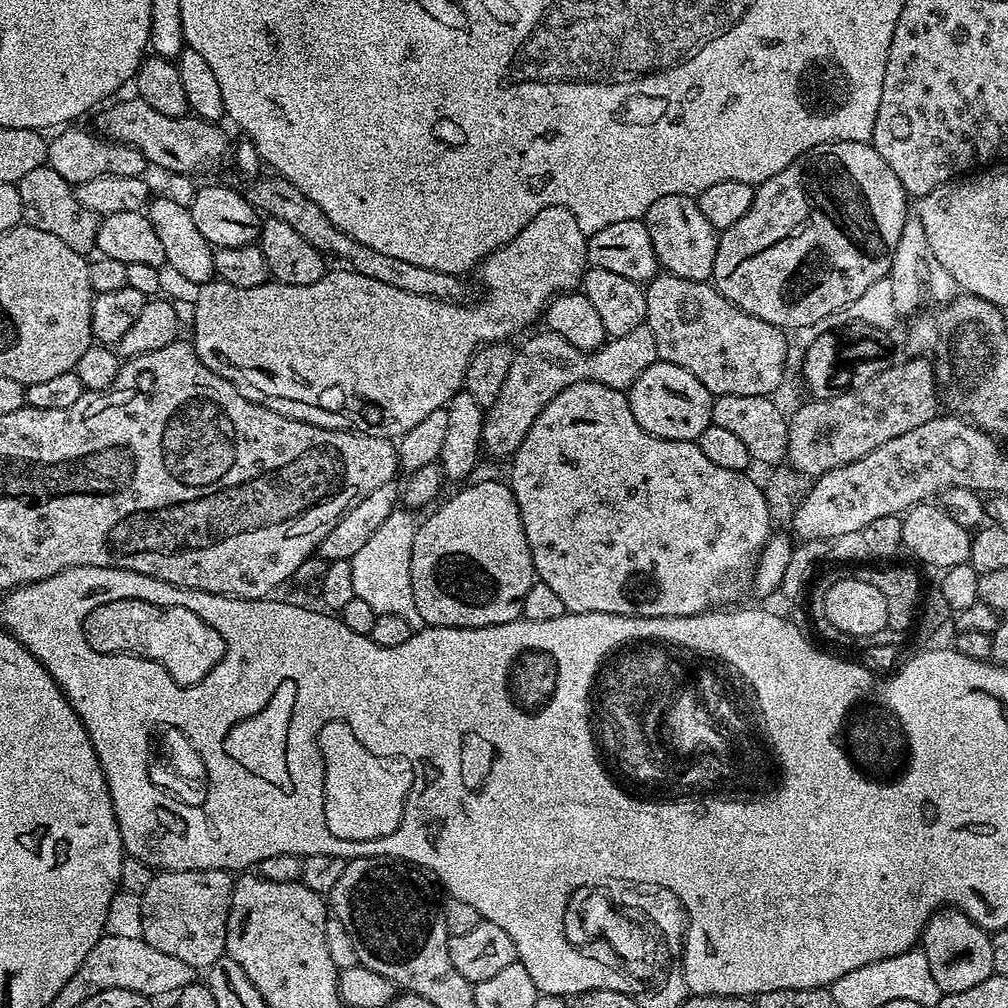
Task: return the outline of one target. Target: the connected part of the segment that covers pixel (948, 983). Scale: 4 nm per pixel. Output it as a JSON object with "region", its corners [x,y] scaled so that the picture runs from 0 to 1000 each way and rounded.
{"region":[[[947,899],[934,901],[921,914],[915,926],[915,943],[919,946],[919,954],[923,954],[923,966],[927,966],[927,974],[931,974],[937,986],[962,982],[962,978],[970,978],[970,974],[978,974],[978,970],[986,966],[986,942],[982,926],[977,921],[971,921]]]}

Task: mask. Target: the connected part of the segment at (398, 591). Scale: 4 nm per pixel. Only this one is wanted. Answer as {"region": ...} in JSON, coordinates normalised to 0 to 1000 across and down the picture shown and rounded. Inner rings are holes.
{"region":[[[394,504],[389,507],[387,513],[379,518],[378,522],[367,532],[366,537],[355,546],[348,557],[350,566],[350,580],[353,591],[359,593],[361,597],[370,602],[374,610],[394,609],[408,621],[410,626],[417,626],[423,620],[421,614],[415,606],[415,601],[411,597],[410,577],[409,577],[409,550],[410,536],[413,533],[415,518],[408,507],[401,504]]]}

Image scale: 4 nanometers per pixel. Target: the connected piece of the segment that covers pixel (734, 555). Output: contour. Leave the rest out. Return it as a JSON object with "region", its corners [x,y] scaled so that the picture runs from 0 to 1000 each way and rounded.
{"region":[[[575,378],[571,382],[563,383],[557,390],[549,395],[545,401],[537,407],[537,410],[531,415],[529,422],[526,423],[525,429],[518,436],[517,441],[514,442],[511,451],[507,453],[508,460],[508,476],[506,475],[506,483],[510,494],[514,498],[514,506],[518,510],[518,526],[522,526],[522,538],[526,542],[526,550],[528,557],[532,563],[532,570],[535,575],[542,577],[542,581],[546,581],[546,585],[552,586],[554,593],[558,593],[561,604],[564,607],[588,607],[589,609],[617,609],[618,611],[640,611],[641,613],[657,613],[658,611],[688,611],[693,607],[700,607],[709,604],[717,595],[722,595],[729,589],[730,577],[741,572],[742,564],[745,563],[746,557],[749,555],[750,549],[757,544],[758,539],[762,537],[763,532],[768,528],[768,517],[762,499],[758,494],[758,484],[750,481],[745,476],[745,471],[729,468],[728,466],[716,466],[716,462],[708,462],[708,458],[704,458],[704,454],[700,454],[700,450],[696,450],[693,439],[685,437],[662,437],[661,435],[653,435],[649,431],[645,431],[641,427],[637,427],[637,423],[633,423],[633,419],[629,415],[629,411],[625,407],[625,399],[622,392],[613,386],[607,386],[605,383],[597,382],[593,378]]]}

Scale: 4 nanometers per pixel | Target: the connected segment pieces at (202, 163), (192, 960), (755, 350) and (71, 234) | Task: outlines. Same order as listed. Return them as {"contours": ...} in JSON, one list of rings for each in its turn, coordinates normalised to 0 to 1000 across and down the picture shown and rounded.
{"contours":[[[[116,98],[111,101],[116,103],[108,102],[99,109],[104,111],[96,110],[93,127],[98,134],[114,139],[116,143],[127,143],[130,147],[138,149],[152,168],[164,167],[164,172],[167,173],[206,171],[221,161],[222,154],[227,154],[228,141],[226,145],[226,135],[218,128],[217,122],[200,119],[197,115],[189,113],[169,117],[169,113],[160,113],[141,98],[130,98]]],[[[185,863],[184,865],[156,864],[151,870],[149,879],[139,889],[141,895],[141,931],[153,942],[161,942],[161,946],[170,946],[185,958],[195,962],[204,962],[218,948],[223,947],[224,919],[226,908],[230,902],[230,882],[232,869],[220,863]]],[[[653,272],[647,278],[642,279],[639,286],[639,295],[641,296],[641,312],[639,313],[639,316],[646,330],[649,331],[654,356],[665,359],[669,363],[677,363],[677,367],[685,367],[685,371],[688,371],[688,375],[692,375],[692,379],[696,379],[696,383],[700,383],[700,387],[704,387],[707,394],[719,393],[720,391],[766,393],[773,387],[774,380],[778,377],[778,364],[782,361],[782,337],[778,334],[781,333],[779,326],[768,323],[764,319],[756,319],[756,315],[752,315],[748,312],[740,312],[740,308],[728,304],[728,300],[720,297],[709,284],[696,278],[682,278],[681,276],[673,276],[672,274]]],[[[47,165],[30,169],[26,177],[18,180],[16,188],[22,196],[23,221],[38,228],[46,228],[46,232],[54,232],[54,236],[65,240],[65,244],[69,244],[69,248],[74,250],[87,252],[87,249],[90,251],[94,247],[100,215],[94,210],[85,208],[85,204],[77,200],[74,186],[67,183],[65,177],[58,173],[58,169]]]]}

